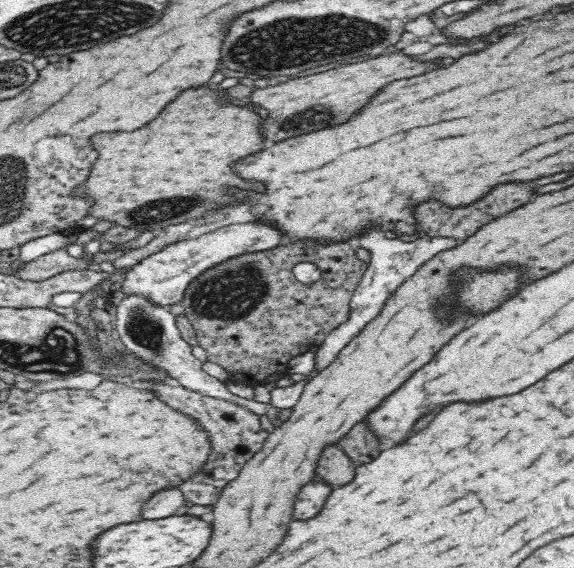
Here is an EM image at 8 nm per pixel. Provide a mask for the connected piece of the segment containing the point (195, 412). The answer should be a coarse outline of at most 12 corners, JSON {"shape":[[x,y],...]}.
{"shape":[[146,381],[205,428],[212,452],[177,488],[214,505],[269,433],[246,407]]}

